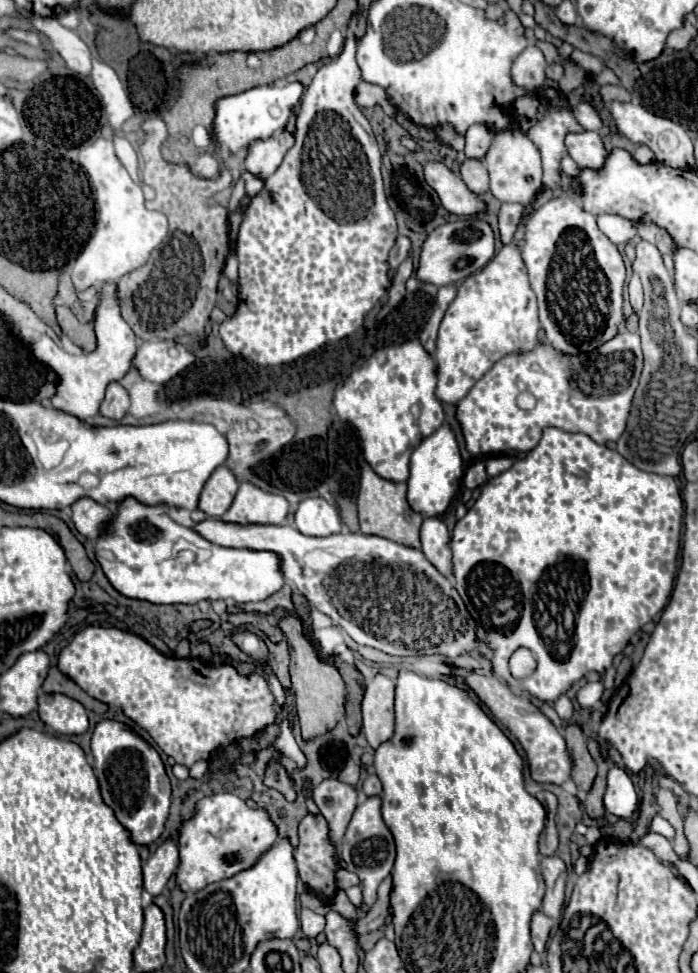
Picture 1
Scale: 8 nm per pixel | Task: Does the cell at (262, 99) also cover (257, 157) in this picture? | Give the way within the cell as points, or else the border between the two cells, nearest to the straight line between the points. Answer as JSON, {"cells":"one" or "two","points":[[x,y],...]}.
{"cells":"two","points":[[248,148],[254,140],[269,138],[270,136],[272,136],[272,134],[285,130]]}

